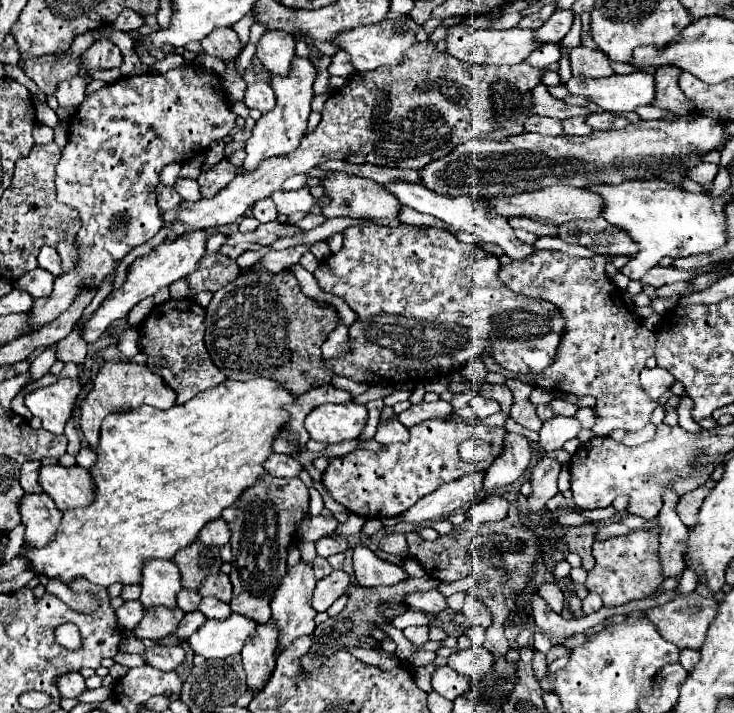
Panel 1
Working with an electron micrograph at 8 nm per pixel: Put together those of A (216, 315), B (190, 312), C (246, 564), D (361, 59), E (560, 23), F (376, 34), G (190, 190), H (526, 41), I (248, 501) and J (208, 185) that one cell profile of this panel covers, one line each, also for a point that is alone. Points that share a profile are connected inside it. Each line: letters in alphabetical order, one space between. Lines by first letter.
A
B
C I
D F
E
G
H
J

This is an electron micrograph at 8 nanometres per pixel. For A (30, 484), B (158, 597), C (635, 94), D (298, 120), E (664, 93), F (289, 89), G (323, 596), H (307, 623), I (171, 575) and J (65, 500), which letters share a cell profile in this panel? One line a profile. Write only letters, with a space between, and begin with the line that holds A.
A
B I
C
D F
E
G
H
J

